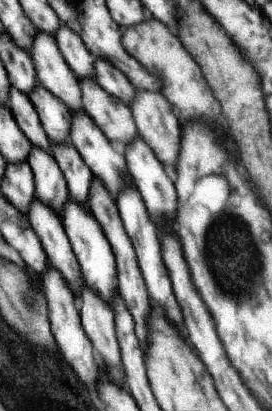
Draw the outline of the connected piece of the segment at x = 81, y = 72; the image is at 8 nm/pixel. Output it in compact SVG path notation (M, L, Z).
M60 25L54 36L59 52L63 60L67 62L68 68L81 81L84 78L93 78L94 57L86 50L80 36L74 34L68 26Z

